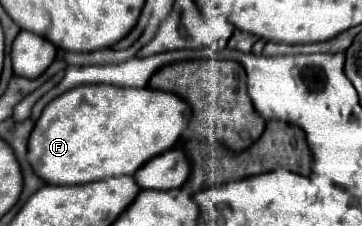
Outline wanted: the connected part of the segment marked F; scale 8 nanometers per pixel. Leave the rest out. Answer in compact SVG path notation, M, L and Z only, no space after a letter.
M80 85L56 97L36 121L30 135L30 163L38 177L52 185L80 185L114 175L132 175L142 163L176 145L190 121L190 105L174 95L150 87L114 87L114 85Z

